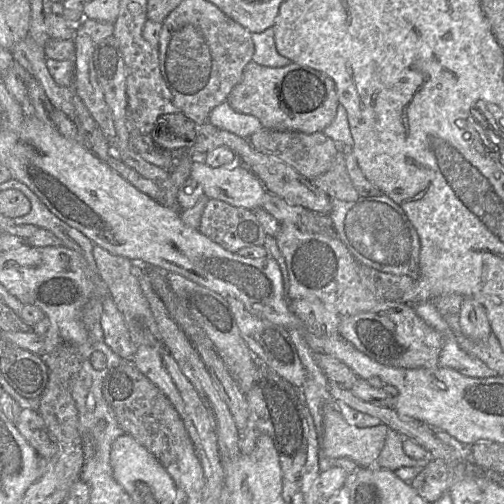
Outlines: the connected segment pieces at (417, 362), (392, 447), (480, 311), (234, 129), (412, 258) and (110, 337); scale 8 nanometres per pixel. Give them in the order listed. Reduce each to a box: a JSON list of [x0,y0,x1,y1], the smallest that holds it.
[[338,301,444,368],[374,430,430,472],[459,297,491,340],[208,101,264,140],[329,194,420,279],[100,295,137,359]]

